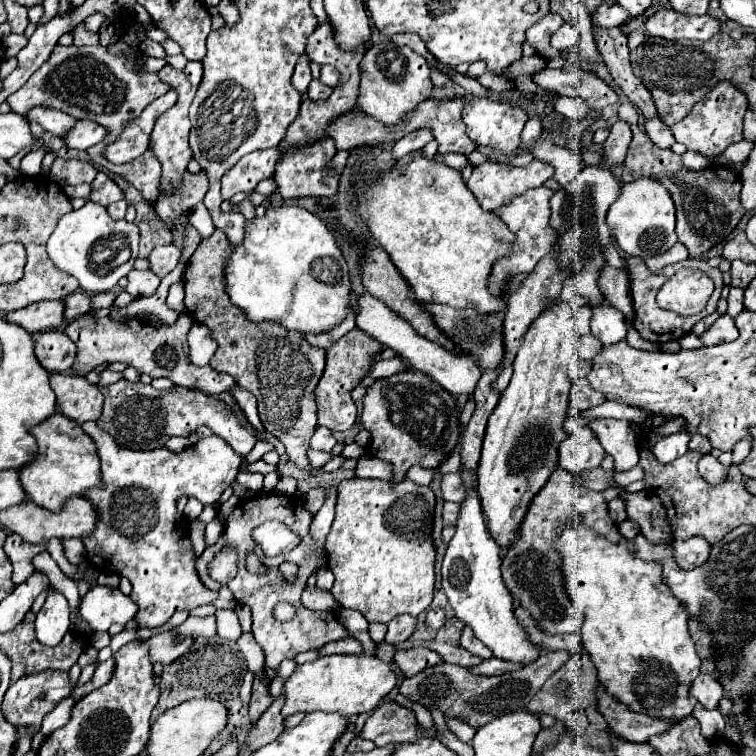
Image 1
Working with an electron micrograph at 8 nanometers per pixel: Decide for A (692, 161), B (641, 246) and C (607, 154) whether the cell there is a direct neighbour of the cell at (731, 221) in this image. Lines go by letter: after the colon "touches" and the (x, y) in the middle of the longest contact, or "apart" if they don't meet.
A: touches (690, 167)
B: touches (670, 196)
C: touches (631, 138)

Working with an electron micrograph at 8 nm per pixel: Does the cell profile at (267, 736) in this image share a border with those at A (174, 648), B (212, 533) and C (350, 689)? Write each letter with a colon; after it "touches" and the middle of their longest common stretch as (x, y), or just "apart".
A: apart
B: apart
C: touches (282, 706)

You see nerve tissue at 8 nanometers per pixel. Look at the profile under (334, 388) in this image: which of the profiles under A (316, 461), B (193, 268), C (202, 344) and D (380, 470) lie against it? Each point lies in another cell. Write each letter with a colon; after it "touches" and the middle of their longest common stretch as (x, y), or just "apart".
A: apart
B: touches (315, 388)
C: apart
D: apart

